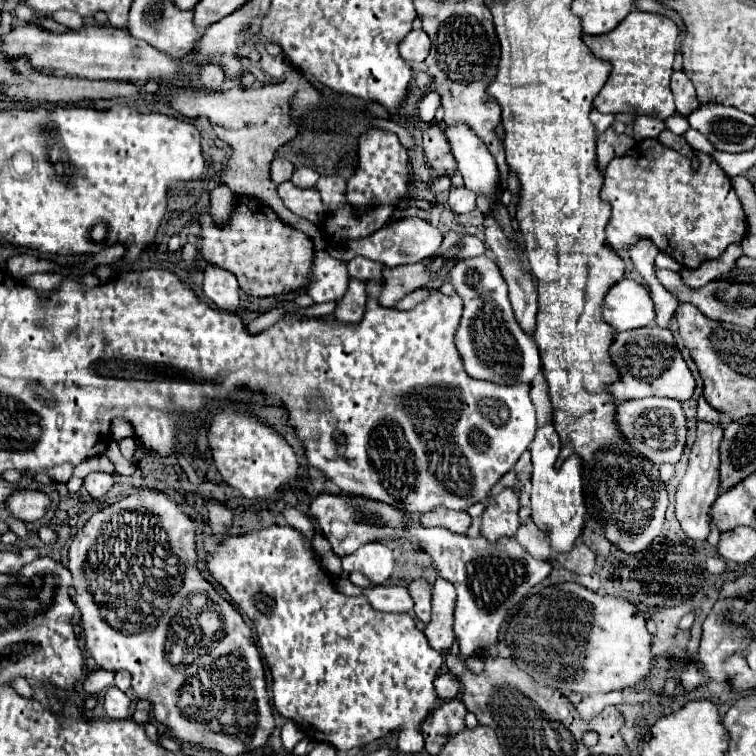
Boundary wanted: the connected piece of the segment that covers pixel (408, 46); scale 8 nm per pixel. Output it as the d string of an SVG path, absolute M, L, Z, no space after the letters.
M412 30L402 42L400 42L400 56L406 62L424 62L430 52L430 38L426 32Z

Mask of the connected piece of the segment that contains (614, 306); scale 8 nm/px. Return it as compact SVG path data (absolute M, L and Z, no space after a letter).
M622 278L614 284L602 302L602 316L614 332L634 330L654 324L654 302L644 284Z

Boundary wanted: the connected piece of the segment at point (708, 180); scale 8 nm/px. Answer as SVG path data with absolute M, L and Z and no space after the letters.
M654 138L642 140L634 146L624 158L614 158L604 174L604 186L600 198L612 206L610 222L606 224L606 240L614 250L620 250L638 238L648 238L656 244L656 248L684 268L698 268L706 260L716 260L724 254L724 250L732 242L742 242L746 236L746 216L742 212L742 204L730 184L730 178L722 172L722 168L714 162L712 156L698 152L700 168L692 170L690 160L678 154L672 148L662 146Z

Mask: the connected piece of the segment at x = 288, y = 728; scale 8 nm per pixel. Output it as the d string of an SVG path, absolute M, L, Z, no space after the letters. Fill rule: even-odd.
M286 722L286 724L282 726L282 744L284 744L284 748L286 748L288 752L292 752L292 748L296 746L296 742L300 742L302 738L304 738L304 732L302 732L296 724Z

